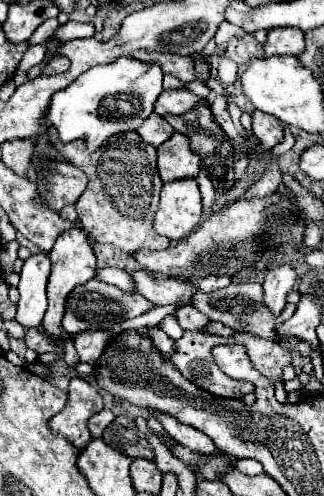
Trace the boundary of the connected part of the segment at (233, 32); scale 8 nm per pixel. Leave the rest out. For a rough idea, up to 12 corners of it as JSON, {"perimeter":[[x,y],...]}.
{"perimeter":[[223,21],[215,33],[215,43],[243,37],[245,31]]}

